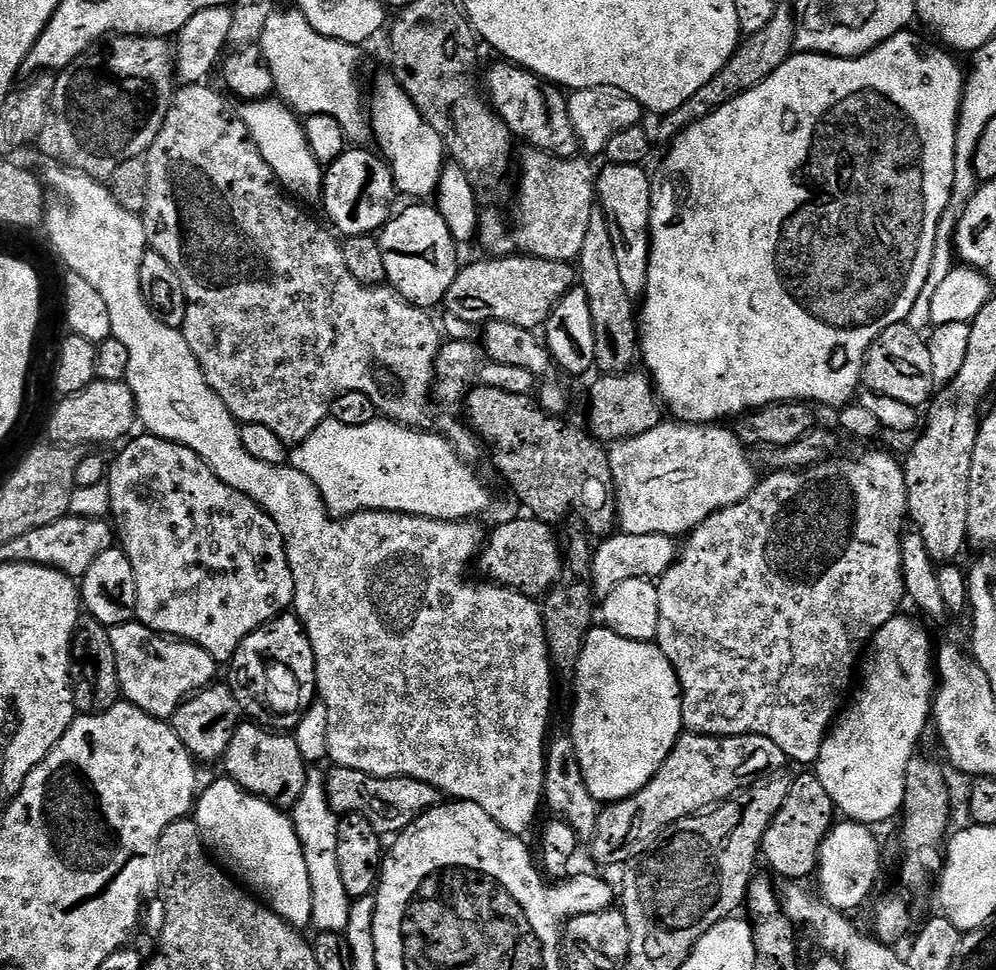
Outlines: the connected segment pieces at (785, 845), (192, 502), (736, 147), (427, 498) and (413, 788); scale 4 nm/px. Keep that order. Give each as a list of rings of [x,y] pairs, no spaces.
[[[815,771],[801,772],[804,773],[792,780],[790,794],[786,794],[786,803],[782,805],[782,810],[778,810],[774,822],[770,822],[760,843],[763,863],[768,863],[773,868],[771,871],[777,877],[780,875],[784,882],[804,882],[811,872],[813,875],[817,871],[820,847],[838,816],[835,802],[830,794],[826,794]]]
[[[140,434],[137,440],[131,440],[123,445],[125,448],[117,454],[116,461],[114,459],[111,461],[106,483],[110,490],[112,507],[110,520],[114,525],[115,535],[124,536],[122,547],[130,558],[130,566],[134,566],[134,582],[138,585],[136,620],[150,630],[159,632],[161,636],[184,640],[187,644],[205,648],[217,662],[231,661],[236,651],[240,649],[240,643],[250,634],[254,634],[254,630],[270,623],[275,616],[285,615],[293,607],[294,574],[290,570],[282,534],[278,526],[274,526],[274,518],[264,513],[263,508],[255,504],[246,494],[234,490],[234,486],[226,486],[226,482],[222,482],[222,478],[218,478],[218,474],[214,474],[214,470],[210,470],[210,466],[206,466],[206,462],[198,458],[198,454],[194,454],[194,450],[147,434]]]
[[[784,6],[777,7],[774,18],[770,18],[770,23],[762,30],[751,33],[747,38],[741,39],[740,45],[737,46],[735,54],[729,58],[728,64],[722,66],[722,70],[718,70],[718,74],[714,74],[714,78],[710,82],[706,82],[706,86],[702,86],[702,90],[698,90],[698,94],[694,94],[690,98],[690,102],[682,102],[682,106],[678,106],[678,110],[667,113],[661,119],[664,121],[660,124],[660,132],[664,136],[676,136],[687,124],[692,125],[673,142],[672,149],[668,152],[668,157],[661,162],[660,169],[654,172],[652,176],[652,201],[650,202],[652,245],[650,246],[648,281],[644,287],[644,295],[642,297],[644,308],[642,304],[638,312],[638,323],[640,326],[642,364],[643,360],[645,364],[643,364],[643,367],[650,373],[656,395],[660,397],[663,407],[671,415],[673,412],[676,415],[673,417],[681,424],[706,424],[712,426],[717,422],[727,421],[724,420],[727,416],[739,418],[757,408],[765,408],[768,404],[787,404],[790,400],[811,402],[816,406],[819,406],[819,404],[845,406],[853,403],[855,396],[852,395],[858,390],[861,391],[862,388],[864,360],[868,356],[870,346],[880,337],[882,330],[890,330],[890,326],[907,321],[910,310],[914,310],[914,302],[918,302],[918,294],[922,294],[922,286],[926,286],[926,282],[930,278],[930,262],[934,258],[940,219],[942,219],[944,211],[952,203],[952,187],[956,177],[956,126],[960,123],[960,102],[964,99],[964,86],[966,83],[965,69],[960,69],[959,62],[955,60],[957,57],[951,51],[941,47],[939,43],[936,43],[937,45],[931,44],[930,41],[923,40],[920,36],[915,36],[912,30],[898,32],[888,40],[878,44],[872,51],[852,59],[817,55],[815,52],[794,54],[796,27],[797,17],[794,15],[793,9],[791,7],[784,8]]]
[[[329,418],[316,427],[310,438],[291,449],[290,464],[318,486],[325,506],[336,518],[355,512],[401,512],[435,520],[480,518],[476,516],[488,508],[488,492],[483,482],[443,435],[435,436],[428,431],[405,428],[387,418],[378,418],[366,426],[342,426],[342,422]]]
[[[329,767],[325,778],[326,796],[332,811],[341,817],[361,815],[369,820],[379,834],[398,834],[413,824],[423,812],[441,803],[442,793],[426,782],[411,780],[405,776],[371,776],[362,770]]]

